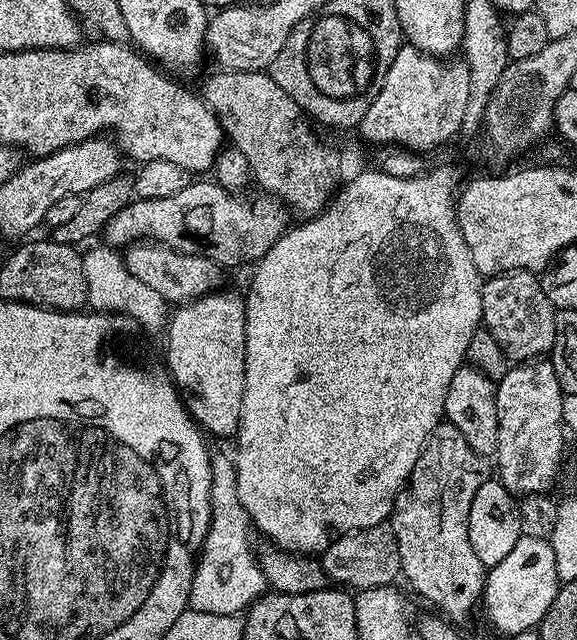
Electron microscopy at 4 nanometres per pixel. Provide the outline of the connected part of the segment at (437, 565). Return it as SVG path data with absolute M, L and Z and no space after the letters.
M449 423L440 425L431 432L417 463L413 467L410 479L402 493L395 501L395 511L389 518L391 530L399 544L399 567L402 576L434 607L440 614L448 618L463 617L471 608L480 604L483 595L485 567L481 559L473 552L473 543L469 543L467 516L473 503L473 495L477 495L477 487L489 479L488 462L469 443L465 443L465 435L457 431Z

